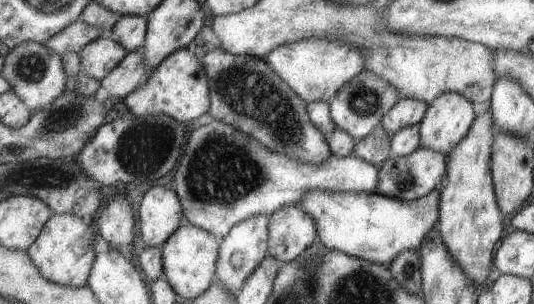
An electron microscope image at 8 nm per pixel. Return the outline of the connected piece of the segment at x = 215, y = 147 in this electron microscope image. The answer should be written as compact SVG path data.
M212 119L208 124L192 130L192 134L188 136L186 150L178 160L178 170L174 170L172 180L184 222L203 228L220 240L237 222L254 215L268 216L281 206L297 204L306 191L372 193L378 184L378 171L378 166L367 163L354 154L345 157L330 155L317 165L291 159L269 151L247 134L236 132L230 125Z

